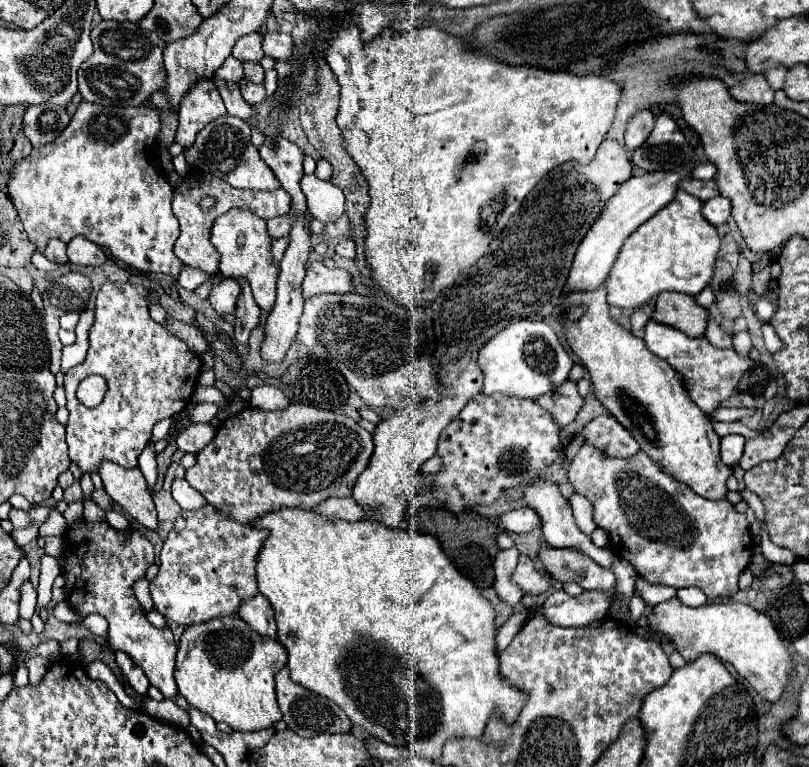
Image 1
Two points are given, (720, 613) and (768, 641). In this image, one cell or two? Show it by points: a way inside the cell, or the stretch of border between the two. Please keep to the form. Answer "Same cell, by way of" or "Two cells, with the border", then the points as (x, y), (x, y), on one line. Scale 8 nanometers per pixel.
Same cell, by way of (742, 631)

